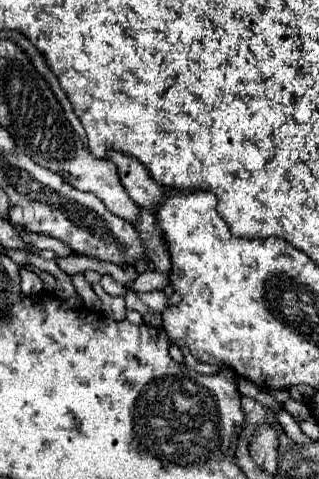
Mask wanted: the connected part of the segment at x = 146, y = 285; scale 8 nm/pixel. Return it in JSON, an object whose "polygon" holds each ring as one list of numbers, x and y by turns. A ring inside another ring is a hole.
{"polygon":[[148,270,132,282,130,290,134,290,134,292,154,292,154,290,164,290,168,284,170,284,170,274,160,274,160,272]]}

